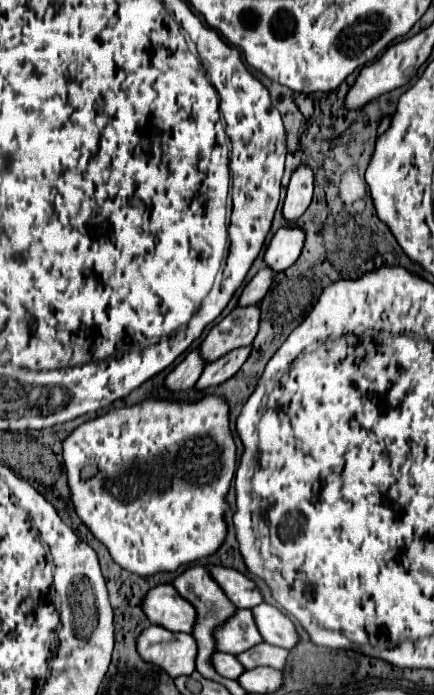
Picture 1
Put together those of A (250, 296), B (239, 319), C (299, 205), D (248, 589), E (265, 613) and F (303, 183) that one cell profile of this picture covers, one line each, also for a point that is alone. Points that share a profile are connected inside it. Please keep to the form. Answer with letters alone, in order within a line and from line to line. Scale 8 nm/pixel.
A
B
C F
D
E

